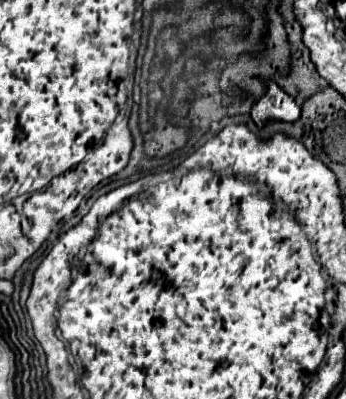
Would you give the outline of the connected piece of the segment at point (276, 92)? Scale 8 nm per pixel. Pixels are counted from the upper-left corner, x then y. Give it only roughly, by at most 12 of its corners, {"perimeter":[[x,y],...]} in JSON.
{"perimeter":[[278,84],[252,108],[264,128],[270,120],[296,122],[300,106]]}

